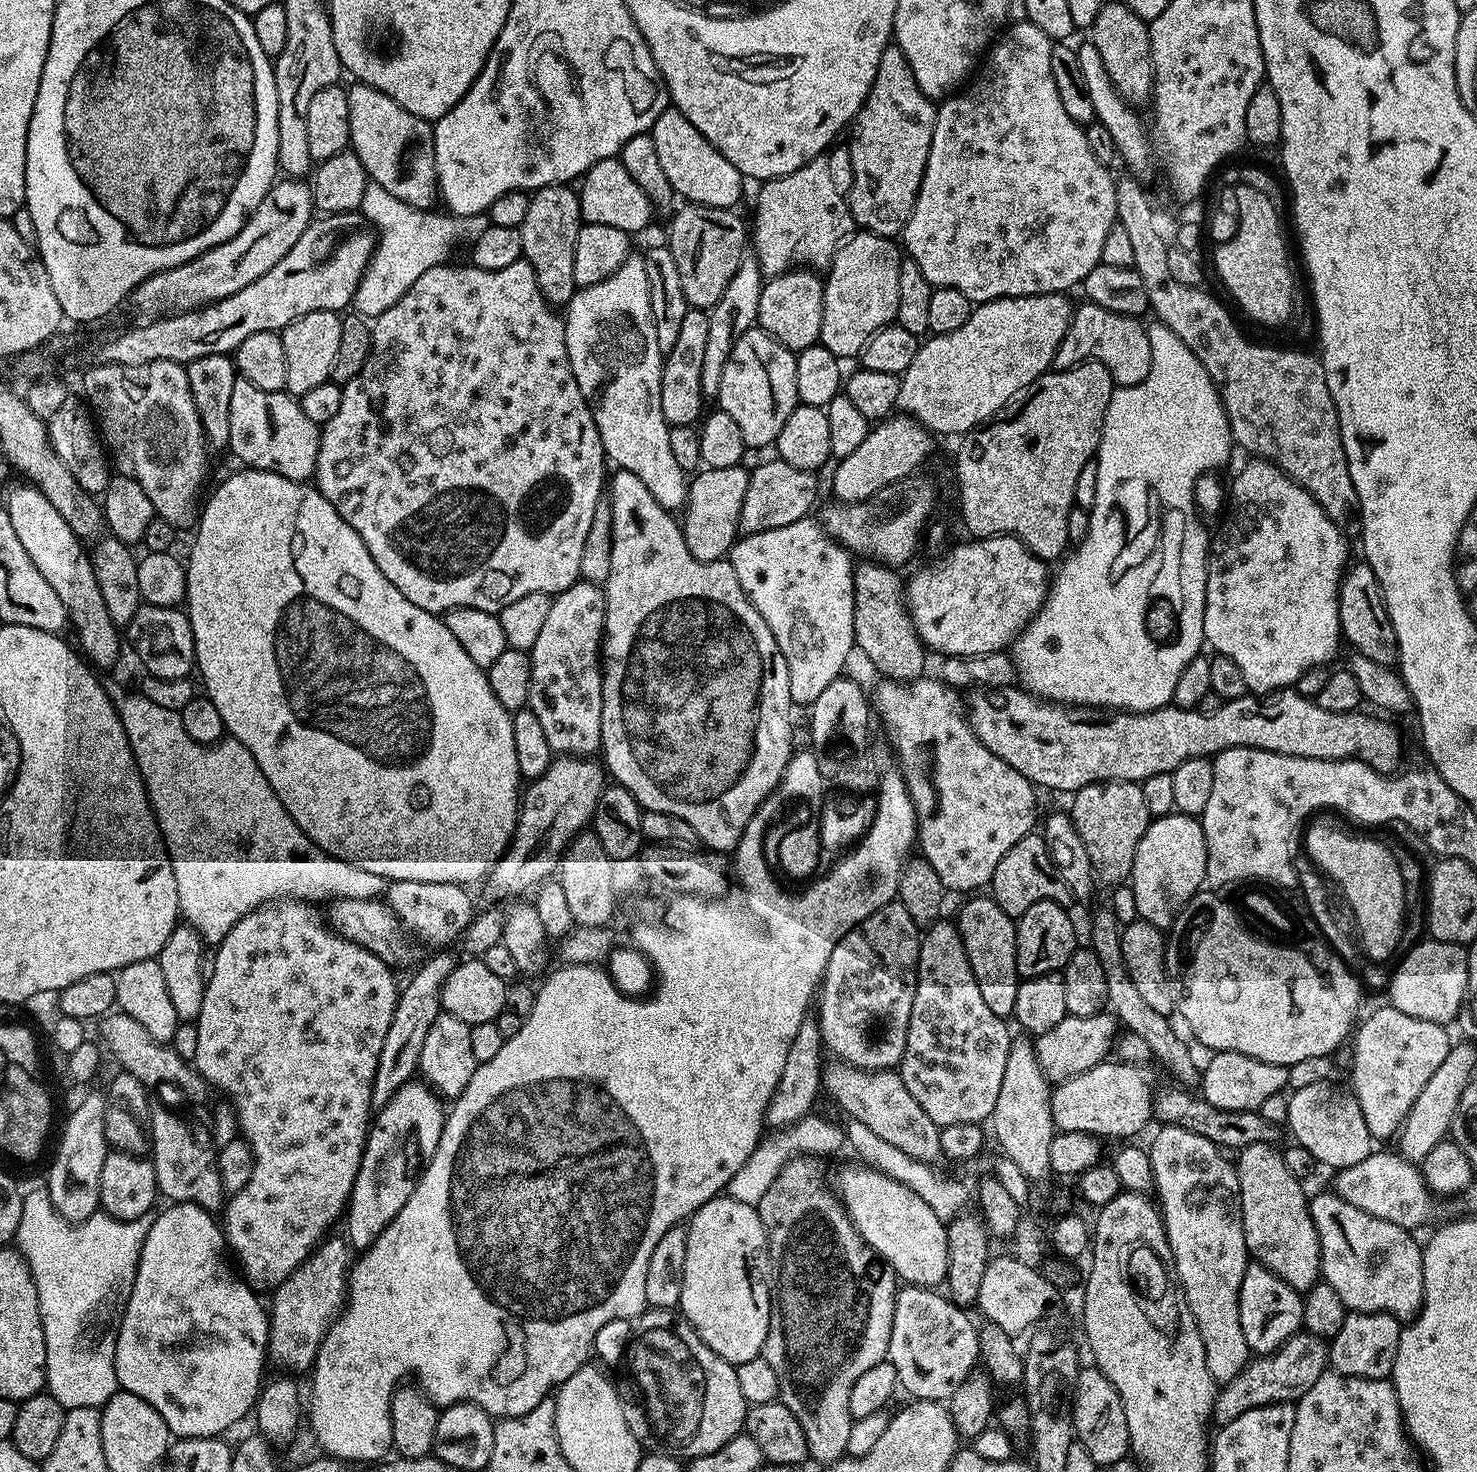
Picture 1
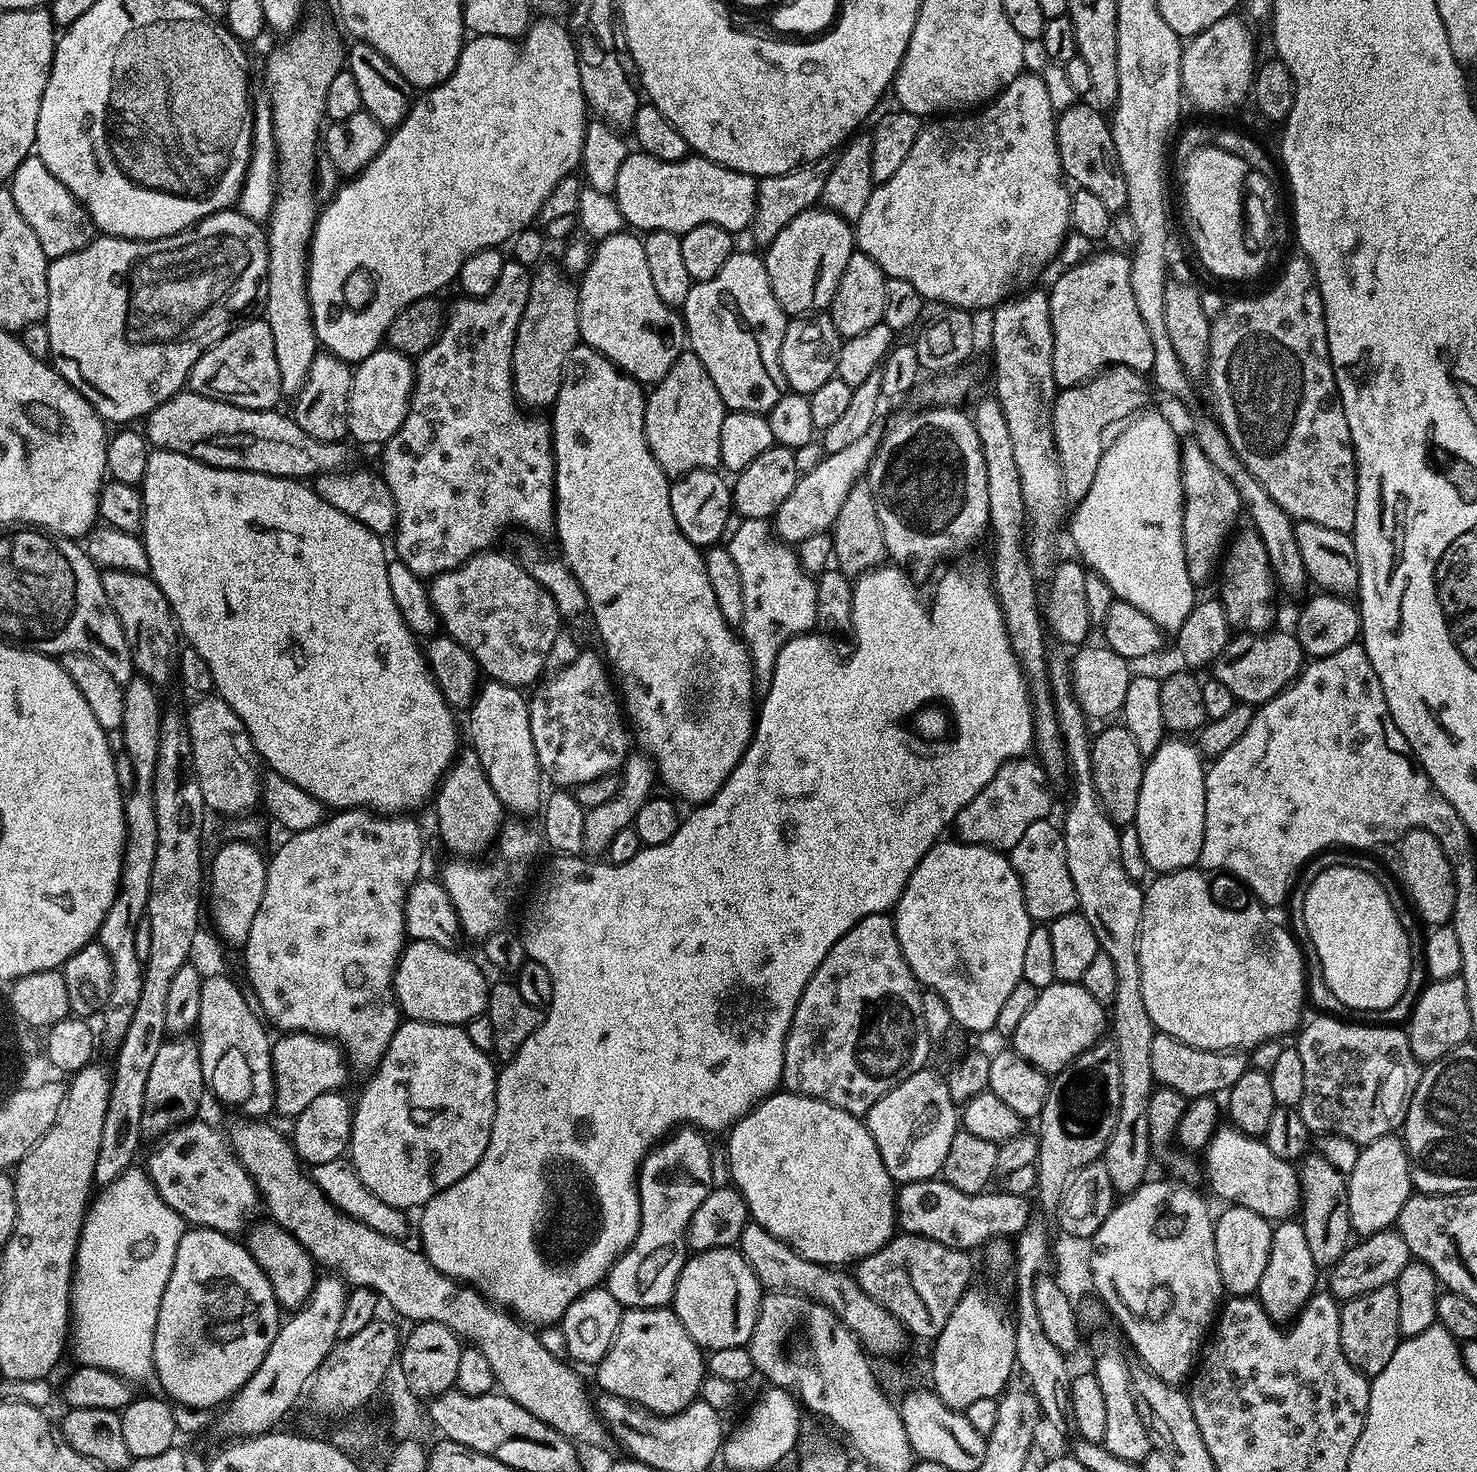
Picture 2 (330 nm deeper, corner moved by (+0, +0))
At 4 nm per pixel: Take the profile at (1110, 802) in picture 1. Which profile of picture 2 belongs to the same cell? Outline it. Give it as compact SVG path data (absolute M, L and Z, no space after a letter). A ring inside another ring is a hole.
M1123 726L1104 728L1095 733L1092 740L1092 777L1096 787L1096 797L1106 810L1106 814L1118 826L1128 826L1135 821L1138 810L1138 790L1142 790L1142 774L1146 757L1138 750L1130 730Z

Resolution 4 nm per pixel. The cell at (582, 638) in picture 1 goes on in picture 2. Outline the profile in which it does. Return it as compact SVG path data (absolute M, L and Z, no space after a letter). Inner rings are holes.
M581 650L574 662L564 668L555 669L551 673L552 677L549 675L541 679L535 685L536 693L528 700L530 738L534 738L534 754L540 763L541 773L556 783L553 785L575 786L590 782L599 776L615 773L630 755L630 732L626 727L626 716L622 711L617 689L610 679L609 669L601 657L600 660L594 653Z

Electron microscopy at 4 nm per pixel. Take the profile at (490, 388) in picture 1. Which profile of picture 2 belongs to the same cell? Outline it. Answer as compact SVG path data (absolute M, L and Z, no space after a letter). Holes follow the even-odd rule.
M508 258L502 266L502 274L498 282L494 283L493 290L480 299L461 298L453 308L449 307L446 312L444 328L440 337L422 355L415 357L414 367L416 370L416 385L412 387L412 397L408 403L408 413L398 426L396 433L382 445L384 452L380 456L379 471L384 477L386 486L394 498L396 507L396 536L395 559L400 560L416 576L431 578L439 572L445 572L451 568L457 568L462 562L476 555L477 552L487 552L493 547L496 539L503 537L506 530L515 526L517 529L533 534L551 533L554 528L554 505L556 503L556 463L552 453L552 429L549 421L544 420L543 415L529 414L516 399L516 392L512 388L512 351L514 350L514 338L518 330L518 322L522 310L526 310L526 298L530 298L530 286L532 285L532 272L529 265L520 264L518 261Z

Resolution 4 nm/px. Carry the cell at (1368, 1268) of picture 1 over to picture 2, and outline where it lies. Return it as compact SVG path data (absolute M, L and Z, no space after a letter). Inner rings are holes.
M1235 1126L1217 1127L1208 1145L1202 1149L1202 1172L1212 1192L1229 1205L1246 1206L1262 1214L1269 1222L1287 1220L1297 1215L1300 1207L1300 1183L1297 1171L1287 1160L1277 1158L1263 1139L1247 1136Z

